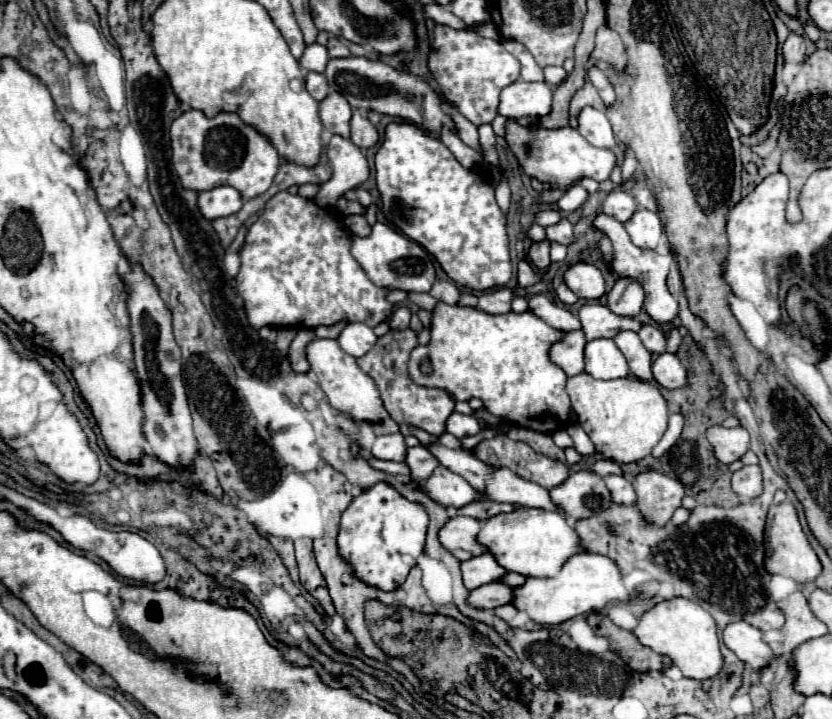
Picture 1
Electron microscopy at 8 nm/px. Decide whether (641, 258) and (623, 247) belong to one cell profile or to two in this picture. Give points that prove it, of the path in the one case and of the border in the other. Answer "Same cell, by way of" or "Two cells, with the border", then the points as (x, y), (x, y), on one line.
Same cell, by way of (633, 264)

